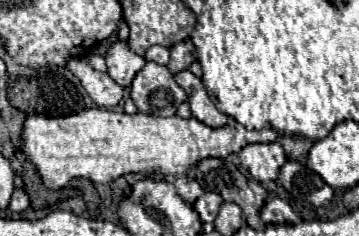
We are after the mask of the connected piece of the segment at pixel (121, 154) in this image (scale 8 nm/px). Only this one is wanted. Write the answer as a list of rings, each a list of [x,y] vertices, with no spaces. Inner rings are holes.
[[[104,108],[82,110],[82,112],[66,116],[66,118],[50,118],[44,114],[34,114],[34,116],[26,118],[24,130],[22,130],[24,152],[30,158],[30,162],[36,166],[36,170],[40,172],[40,176],[48,188],[64,188],[72,178],[90,178],[94,184],[110,182],[110,180],[114,180],[122,174],[128,174],[128,172],[184,174],[198,160],[204,160],[210,156],[226,158],[228,154],[238,152],[246,144],[274,142],[280,136],[282,136],[282,132],[272,130],[272,128],[248,132],[238,122],[226,124],[222,128],[210,128],[196,118],[184,120],[176,114],[170,118],[152,116],[152,114],[144,114],[144,112],[136,112],[130,116],[126,112],[112,112],[112,110],[104,110]]]

